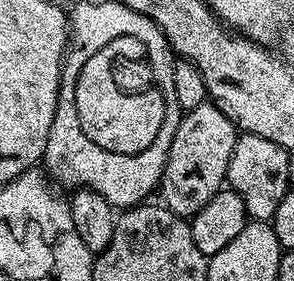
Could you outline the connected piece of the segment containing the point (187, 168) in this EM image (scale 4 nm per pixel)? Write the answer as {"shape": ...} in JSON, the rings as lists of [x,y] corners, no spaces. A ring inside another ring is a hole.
{"shape":[[[213,102],[196,106],[196,110],[185,113],[176,126],[176,134],[172,138],[172,146],[166,155],[166,165],[162,171],[160,185],[161,203],[177,216],[193,218],[216,193],[223,191],[228,174],[228,162],[232,158],[232,150],[239,138],[239,131],[232,121],[216,107]]]}

